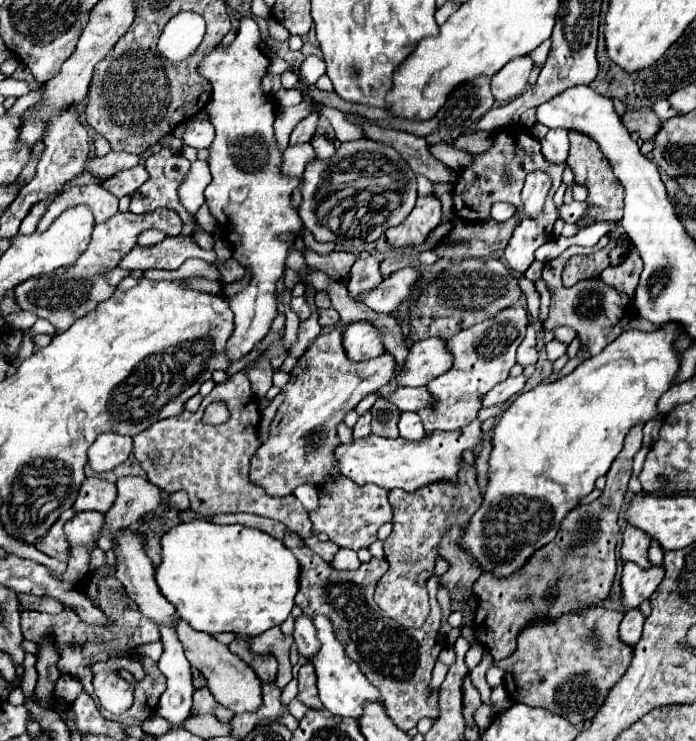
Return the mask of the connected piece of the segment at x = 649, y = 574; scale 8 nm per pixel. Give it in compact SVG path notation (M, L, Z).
M626 561L622 571L622 593L624 593L624 607L638 607L644 599L648 599L660 581L664 579L664 567L650 565L648 569L638 567L636 563Z

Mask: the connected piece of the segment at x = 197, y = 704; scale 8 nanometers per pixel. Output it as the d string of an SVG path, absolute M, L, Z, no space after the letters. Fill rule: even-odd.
M206 683L202 687L198 687L194 691L194 705L190 715L200 715L200 713L214 713L214 707L218 707L220 703L214 701L214 695L210 695L210 689L206 687Z

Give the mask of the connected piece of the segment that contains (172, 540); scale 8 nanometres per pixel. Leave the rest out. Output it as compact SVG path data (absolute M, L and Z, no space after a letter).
M194 519L168 529L160 539L160 549L162 563L156 571L156 583L162 595L166 595L166 599L176 605L178 615L186 619L196 631L204 631L210 635L232 631L256 637L266 629L280 625L294 607L300 565L280 539L274 539L264 531L242 525L216 525L204 519Z

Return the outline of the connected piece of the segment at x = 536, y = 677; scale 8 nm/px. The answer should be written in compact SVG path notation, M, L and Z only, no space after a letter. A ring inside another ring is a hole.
M590 607L586 611L566 613L556 621L530 621L518 633L516 651L494 663L504 671L504 687L510 699L530 707L550 709L572 725L592 719L606 699L608 689L624 675L632 659L632 647L622 643L618 635L622 617L622 611ZM590 633L600 637L600 645L586 641L586 635Z

